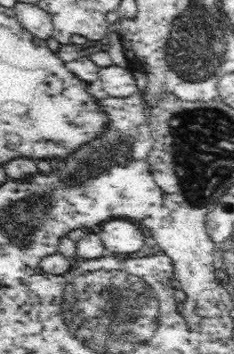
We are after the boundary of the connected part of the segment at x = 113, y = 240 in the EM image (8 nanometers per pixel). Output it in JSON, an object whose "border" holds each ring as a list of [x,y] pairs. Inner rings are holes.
{"border":[[[112,219],[102,226],[93,226],[92,233],[101,238],[108,251],[125,254],[140,250],[147,232],[134,221]]]}

